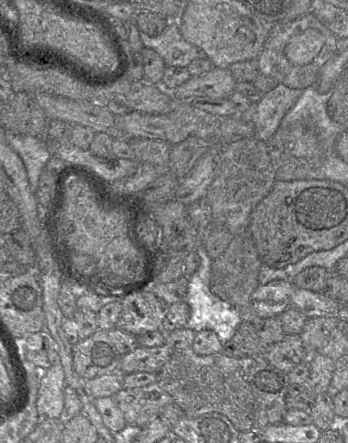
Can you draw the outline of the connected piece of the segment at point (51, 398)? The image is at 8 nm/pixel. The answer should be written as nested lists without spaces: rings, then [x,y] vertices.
[[[58,355],[58,362],[54,363],[54,365],[51,366],[49,369],[44,370],[44,375],[39,381],[39,388],[36,399],[36,409],[39,415],[39,421],[40,419],[53,419],[60,417],[64,408],[64,394],[63,394],[64,387],[65,387],[65,375],[63,367],[59,361],[59,355]]]

